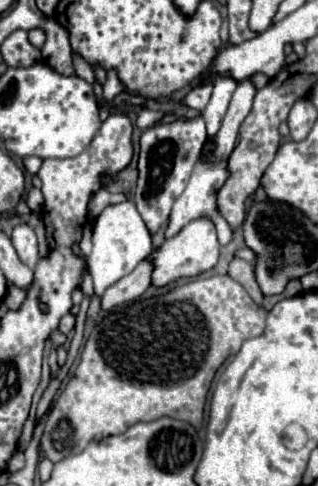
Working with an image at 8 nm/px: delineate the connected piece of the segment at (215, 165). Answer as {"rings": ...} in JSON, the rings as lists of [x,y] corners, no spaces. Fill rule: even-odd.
{"rings":[[[210,142],[204,146],[204,158],[200,158],[200,160],[196,162],[194,172],[192,172],[192,178],[190,178],[186,190],[182,192],[180,198],[174,200],[172,214],[170,214],[170,222],[168,222],[168,228],[166,228],[166,232],[164,232],[164,238],[176,236],[190,220],[196,220],[198,216],[214,216],[214,226],[216,226],[220,244],[226,246],[226,244],[232,242],[232,230],[230,230],[228,222],[226,222],[226,220],[218,214],[218,210],[216,210],[216,192],[222,188],[222,184],[224,184],[226,178],[228,178],[226,162],[212,162],[210,156],[208,156],[208,150],[212,150],[212,144],[210,144]]]}

